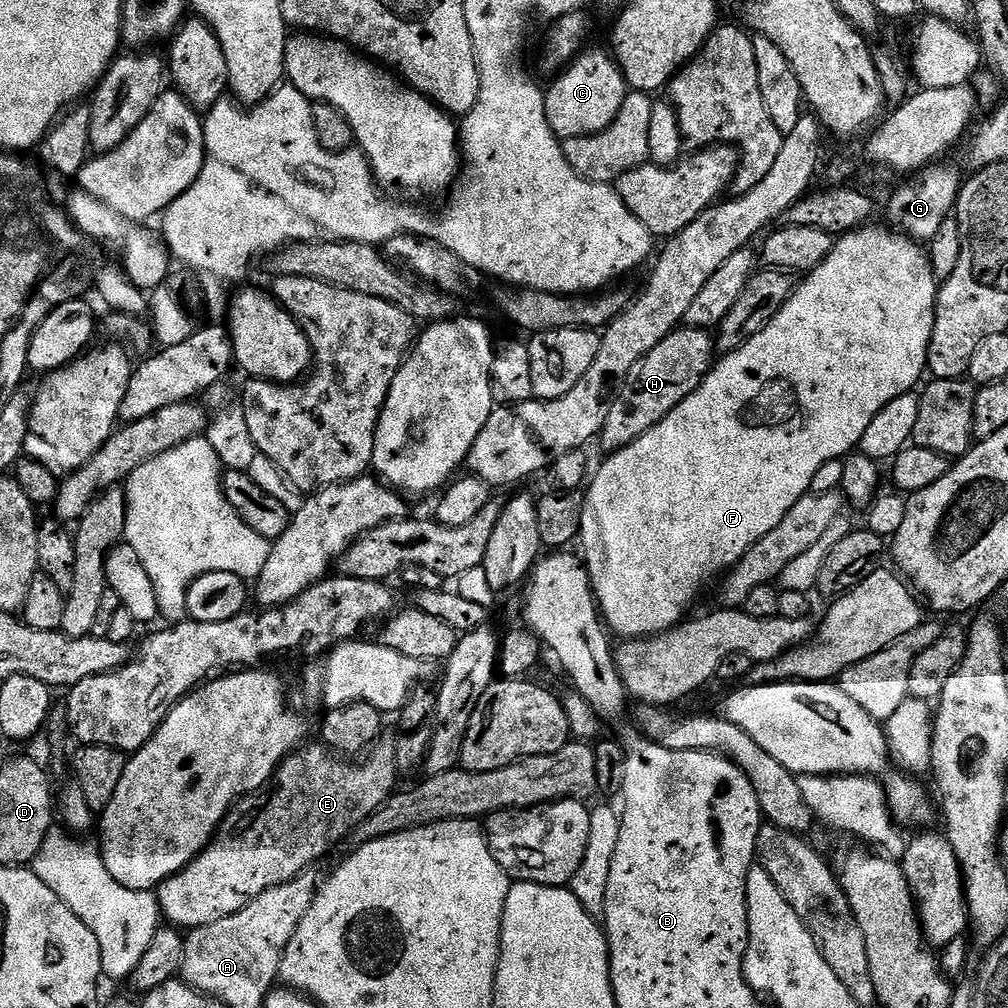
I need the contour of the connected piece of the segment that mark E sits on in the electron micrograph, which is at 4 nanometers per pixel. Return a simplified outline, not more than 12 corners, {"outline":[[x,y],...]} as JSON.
{"outline":[[396,746],[284,757],[182,871],[169,925],[238,914],[397,791]]}

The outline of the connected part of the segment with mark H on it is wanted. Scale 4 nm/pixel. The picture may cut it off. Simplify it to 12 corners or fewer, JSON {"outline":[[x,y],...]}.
{"outline":[[677,328],[612,396],[611,454],[663,422],[714,367],[713,333]]}

